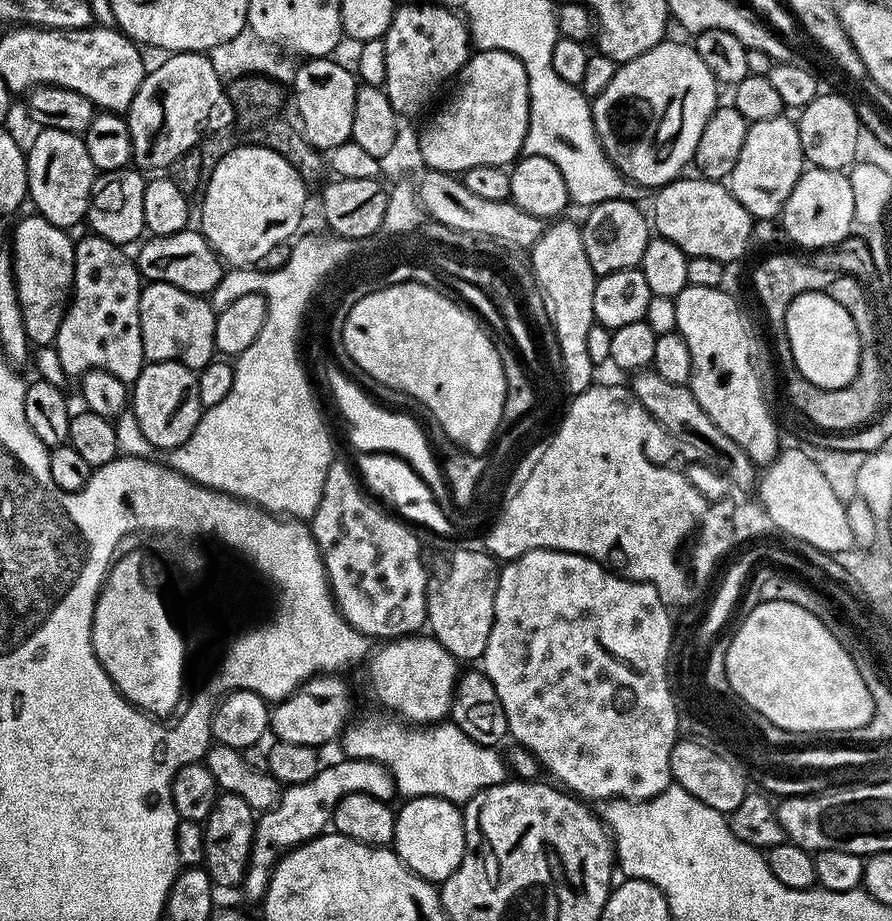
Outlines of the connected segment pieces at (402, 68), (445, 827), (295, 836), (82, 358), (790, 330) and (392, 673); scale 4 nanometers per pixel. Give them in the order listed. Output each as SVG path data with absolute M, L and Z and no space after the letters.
M440 3L404 4L396 9L390 22L390 30L386 30L383 38L386 46L386 82L382 85L384 93L390 98L390 106L394 106L397 117L416 116L436 96L436 91L448 79L459 77L464 64L470 55L470 37L468 25L463 16L453 9L443 8Z
M414 796L403 801L404 805L398 808L396 812L396 835L394 837L394 851L400 857L400 861L405 864L409 870L416 876L421 876L429 882L442 882L446 878L450 878L450 874L454 874L454 870L458 870L458 866L464 857L464 813L452 801L444 799L442 796Z
M340 758L337 764L321 767L320 772L310 782L302 782L301 784L287 785L281 791L280 800L271 809L266 812L259 813L256 821L256 837L252 843L252 852L248 858L248 869L244 875L242 883L242 891L256 902L263 901L264 891L268 889L268 883L272 877L272 870L276 867L278 857L287 852L290 848L296 848L304 843L305 840L313 840L315 836L321 835L331 825L332 814L336 807L340 805L340 801L344 800L350 794L361 792L367 796L373 796L375 800L385 802L391 801L391 796L397 795L396 780L392 777L388 767L385 764L379 764L373 760L357 760L355 758Z
M95 234L87 235L75 241L72 294L68 309L64 311L62 326L58 326L58 334L54 341L58 362L62 362L62 370L70 378L79 378L97 368L114 374L114 378L131 386L136 383L138 374L146 363L140 325L140 270L136 267L133 257L124 253L127 251L121 245Z
M825 291L798 294L785 312L785 330L794 366L802 378L814 382L819 388L844 388L857 379L861 352L859 326Z
M428 634L401 636L381 644L384 645L377 652L375 649L366 660L368 684L377 702L397 712L401 721L412 726L431 726L443 721L452 710L458 661Z

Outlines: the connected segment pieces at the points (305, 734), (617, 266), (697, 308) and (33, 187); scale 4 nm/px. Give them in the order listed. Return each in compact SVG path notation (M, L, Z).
M317 674L305 680L292 695L271 709L270 732L276 740L298 742L302 746L319 749L320 744L328 744L343 733L349 723L348 684L336 676L324 675L328 674Z
M611 200L591 205L588 217L580 224L582 246L586 246L586 258L597 277L618 270L637 267L650 239L650 220L640 213L639 203L631 200Z
M693 284L683 288L674 298L678 310L676 331L686 338L686 346L690 346L690 387L694 398L698 398L698 406L710 414L714 426L719 426L722 434L730 434L730 438L746 450L753 465L767 466L781 451L780 432L764 401L760 376L748 353L748 328L744 325L740 304L724 291L723 287L708 289Z
M40 128L33 138L32 145L27 145L28 195L27 199L39 215L54 226L72 230L76 223L88 215L90 190L98 175L90 154L86 154L83 135L66 130Z

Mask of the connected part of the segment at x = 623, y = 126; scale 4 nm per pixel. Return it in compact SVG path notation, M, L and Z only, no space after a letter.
M671 38L661 40L646 50L646 54L638 54L638 58L619 65L614 78L610 78L610 86L606 86L606 90L591 101L594 130L602 150L625 180L631 180L644 190L663 188L671 180L677 179L687 164L689 167L693 163L698 138L702 138L706 122L718 107L716 88L718 82L710 74L706 62L698 58L691 43L675 44Z

